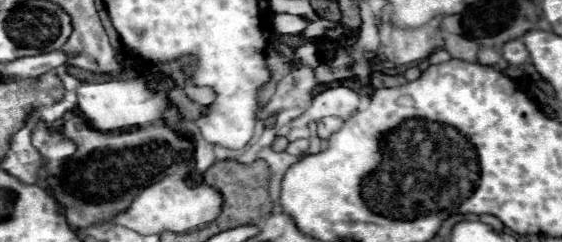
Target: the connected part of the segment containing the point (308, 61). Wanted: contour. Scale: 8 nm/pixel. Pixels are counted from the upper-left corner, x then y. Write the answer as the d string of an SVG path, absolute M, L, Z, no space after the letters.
M309 39L305 41L299 49L297 49L297 57L305 63L305 65L311 65L311 67L317 67L319 61L317 61L317 53L315 53L315 43Z

